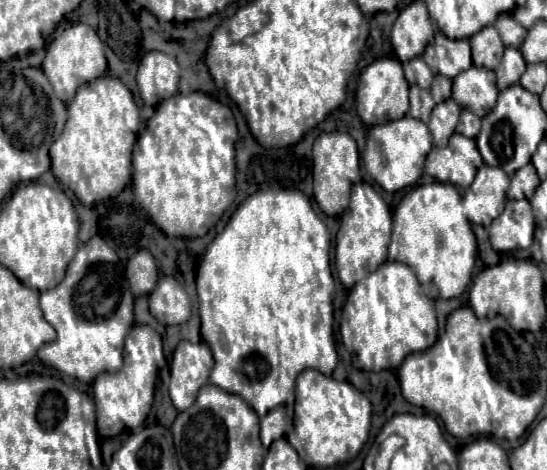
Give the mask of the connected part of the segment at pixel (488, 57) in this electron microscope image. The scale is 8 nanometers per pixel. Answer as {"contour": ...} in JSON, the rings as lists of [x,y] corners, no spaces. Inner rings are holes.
{"contour":[[[492,25],[472,35],[470,47],[472,47],[472,63],[476,67],[486,67],[486,69],[496,69],[504,53],[504,43],[500,41],[500,35]]]}

